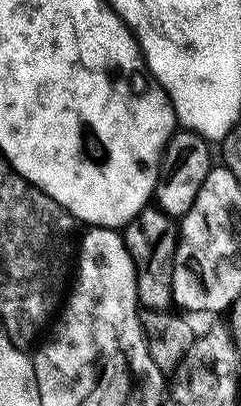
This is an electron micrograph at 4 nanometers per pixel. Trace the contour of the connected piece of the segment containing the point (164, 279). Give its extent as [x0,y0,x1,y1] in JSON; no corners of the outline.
[122,207,178,309]

